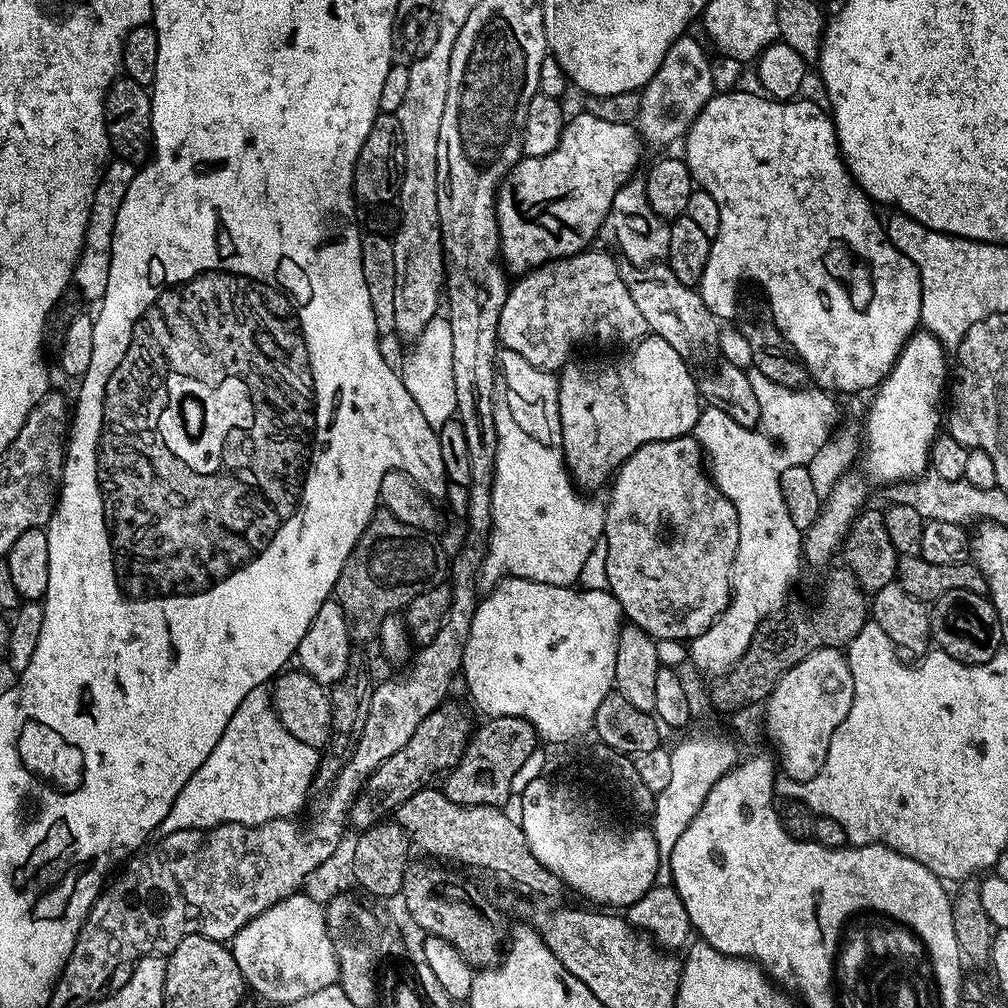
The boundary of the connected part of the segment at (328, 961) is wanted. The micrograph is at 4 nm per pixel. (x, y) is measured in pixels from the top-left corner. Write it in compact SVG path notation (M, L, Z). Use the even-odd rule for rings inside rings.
M305 894L288 896L238 930L238 934L230 941L230 951L234 962L238 962L238 970L244 975L245 985L251 991L253 988L272 1004L287 1006L290 1002L298 1002L298 998L306 998L306 994L314 994L314 990L333 987L339 981L340 963L336 957L336 947L332 945L332 936L328 932L324 910L323 903Z

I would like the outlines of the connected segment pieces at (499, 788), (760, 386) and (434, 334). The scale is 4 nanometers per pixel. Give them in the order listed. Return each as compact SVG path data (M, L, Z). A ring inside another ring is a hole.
M493 716L483 721L485 724L480 729L473 731L468 738L468 745L462 754L462 758L443 777L442 791L446 798L459 804L491 804L493 806L507 805L508 796L513 795L512 783L514 774L518 774L522 762L530 758L532 752L537 751L538 737L532 724L522 718L513 716Z
M754 366L749 368L747 373L750 386L754 386L754 398L758 398L762 428L768 431L769 437L756 428L743 428L738 422L734 422L734 418L730 418L730 414L711 406L701 411L694 429L696 443L706 457L706 468L713 484L723 496L730 498L738 514L738 550L732 567L732 601L707 630L690 641L691 667L696 667L700 672L709 672L712 678L719 678L724 673L732 671L732 667L752 645L758 625L777 615L775 612L783 606L792 579L800 572L802 534L790 519L786 502L782 502L780 485L782 470L790 470L790 466L810 463L822 444L826 443L836 431L838 427L836 419L840 416L840 408L836 405L837 397L819 387L788 388L784 384L775 384Z
M438 314L426 322L426 330L411 341L412 349L404 356L404 365L398 371L404 380L406 390L416 398L422 414L439 430L447 420L456 416L456 395L454 394L454 338L450 334L447 315Z

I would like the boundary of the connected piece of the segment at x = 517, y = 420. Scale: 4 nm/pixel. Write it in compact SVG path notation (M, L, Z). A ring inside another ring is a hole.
M504 350L498 356L498 379L494 402L494 426L498 430L498 454L492 483L492 530L486 537L486 559L482 565L489 585L517 576L530 582L546 582L563 588L575 585L588 559L604 534L605 505L581 494L568 474L562 446L562 426L558 410L557 377L530 366L522 354Z

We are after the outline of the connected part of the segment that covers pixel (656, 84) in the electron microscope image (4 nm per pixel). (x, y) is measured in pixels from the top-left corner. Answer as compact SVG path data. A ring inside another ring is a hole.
M687 34L679 36L670 46L662 66L650 78L650 82L639 93L640 115L638 131L645 141L652 144L668 144L688 135L688 128L704 109L714 94L711 82L712 60L704 53L705 45Z

